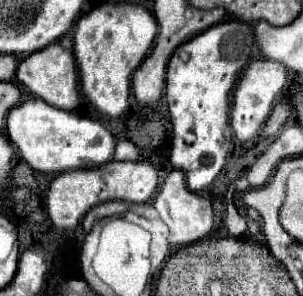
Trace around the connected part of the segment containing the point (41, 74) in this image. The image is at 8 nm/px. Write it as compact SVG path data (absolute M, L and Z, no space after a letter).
M49 44L47 48L33 52L25 60L21 60L17 68L17 80L27 88L27 92L63 110L75 110L83 102L83 96L77 88L79 80L77 80L77 64L75 64L73 52L63 48L61 44Z

